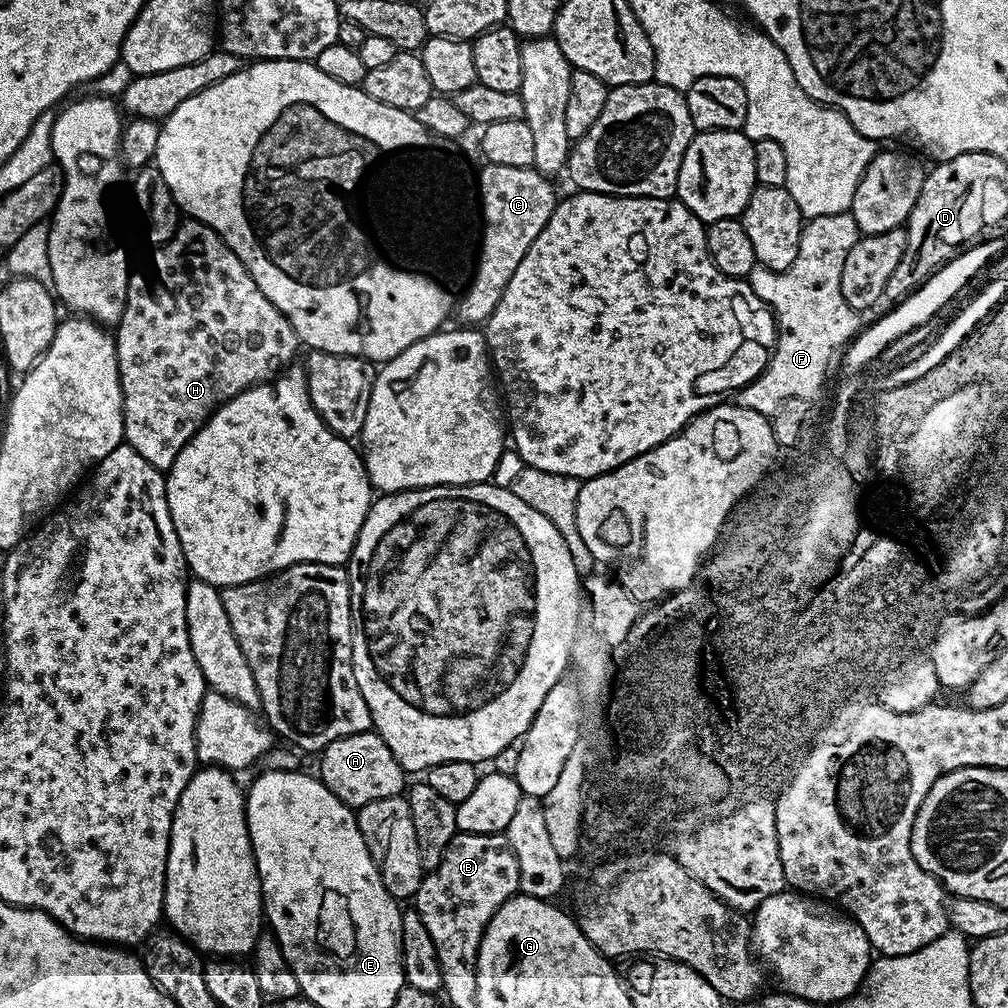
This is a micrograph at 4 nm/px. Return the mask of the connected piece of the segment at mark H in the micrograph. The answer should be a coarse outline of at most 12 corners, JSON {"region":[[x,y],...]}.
{"region":[[181,223],[114,328],[124,439],[167,470],[295,361],[213,228]]}

